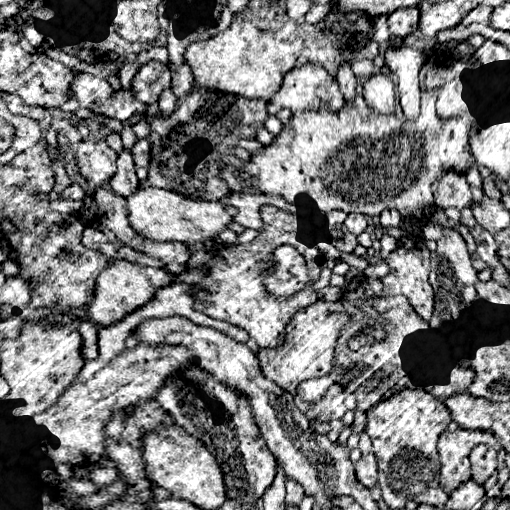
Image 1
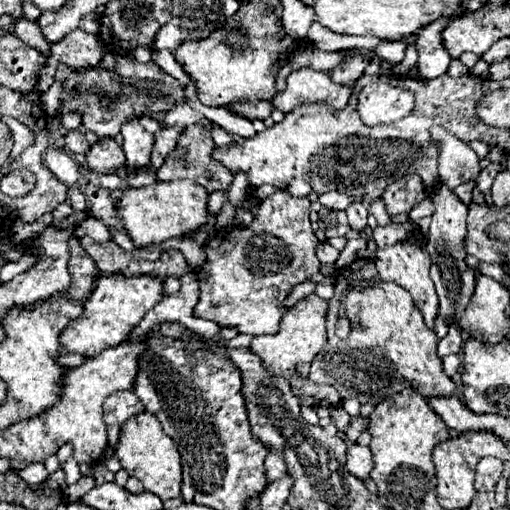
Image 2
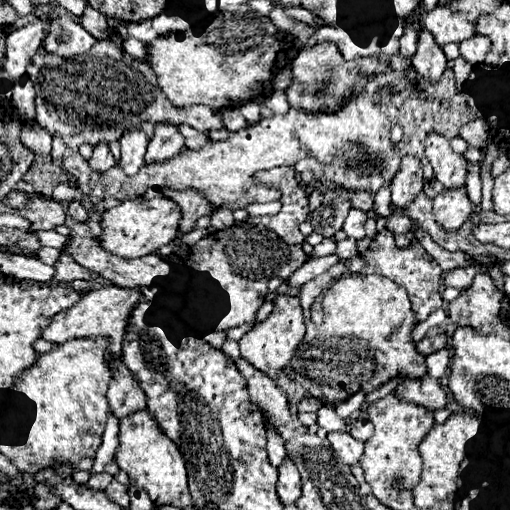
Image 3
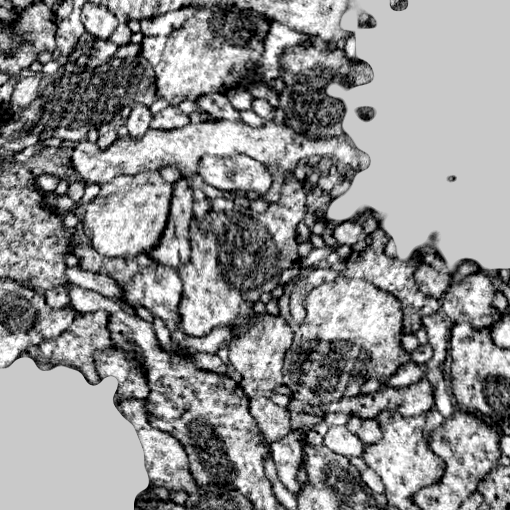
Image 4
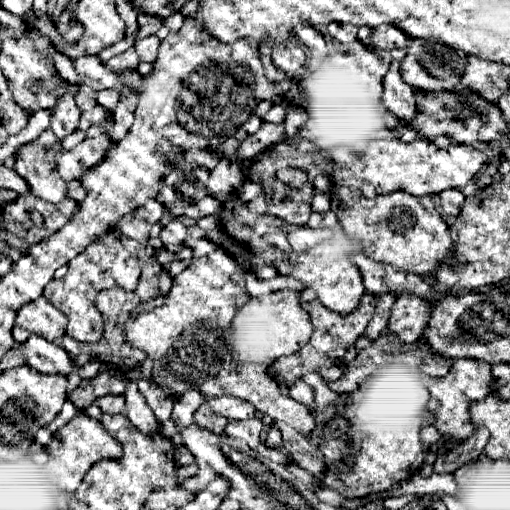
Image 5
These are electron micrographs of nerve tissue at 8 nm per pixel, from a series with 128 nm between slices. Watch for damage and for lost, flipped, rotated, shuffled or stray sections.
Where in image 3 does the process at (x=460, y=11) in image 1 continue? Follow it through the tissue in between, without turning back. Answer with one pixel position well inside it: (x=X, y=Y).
(x=455, y=22)

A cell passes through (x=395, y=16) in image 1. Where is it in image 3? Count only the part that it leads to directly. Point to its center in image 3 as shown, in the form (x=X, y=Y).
(x=430, y=59)

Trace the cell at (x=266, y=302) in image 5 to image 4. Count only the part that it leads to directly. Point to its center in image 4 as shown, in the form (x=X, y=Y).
(x=258, y=356)

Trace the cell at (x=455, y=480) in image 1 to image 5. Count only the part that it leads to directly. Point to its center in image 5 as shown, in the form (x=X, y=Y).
(x=82, y=442)

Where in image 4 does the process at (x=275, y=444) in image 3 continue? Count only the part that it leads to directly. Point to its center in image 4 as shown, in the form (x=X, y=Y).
(x=274, y=421)

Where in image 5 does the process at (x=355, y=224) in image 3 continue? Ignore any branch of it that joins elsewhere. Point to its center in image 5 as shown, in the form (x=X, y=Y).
(x=173, y=233)

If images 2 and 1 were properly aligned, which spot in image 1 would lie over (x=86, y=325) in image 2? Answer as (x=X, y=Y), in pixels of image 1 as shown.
(x=82, y=325)

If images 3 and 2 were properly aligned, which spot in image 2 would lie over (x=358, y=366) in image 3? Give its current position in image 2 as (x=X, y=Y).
(x=368, y=370)

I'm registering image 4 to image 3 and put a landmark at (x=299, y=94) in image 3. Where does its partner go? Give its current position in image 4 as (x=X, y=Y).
(x=300, y=99)

